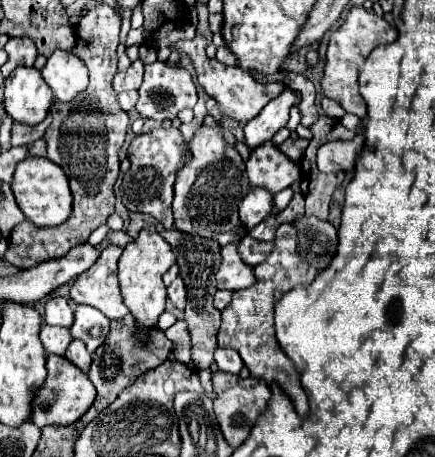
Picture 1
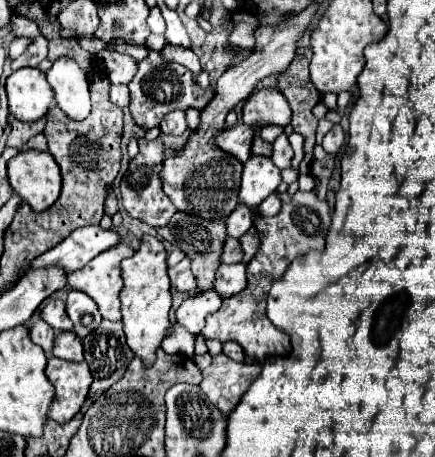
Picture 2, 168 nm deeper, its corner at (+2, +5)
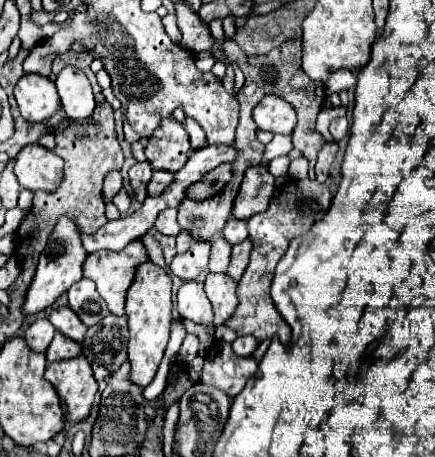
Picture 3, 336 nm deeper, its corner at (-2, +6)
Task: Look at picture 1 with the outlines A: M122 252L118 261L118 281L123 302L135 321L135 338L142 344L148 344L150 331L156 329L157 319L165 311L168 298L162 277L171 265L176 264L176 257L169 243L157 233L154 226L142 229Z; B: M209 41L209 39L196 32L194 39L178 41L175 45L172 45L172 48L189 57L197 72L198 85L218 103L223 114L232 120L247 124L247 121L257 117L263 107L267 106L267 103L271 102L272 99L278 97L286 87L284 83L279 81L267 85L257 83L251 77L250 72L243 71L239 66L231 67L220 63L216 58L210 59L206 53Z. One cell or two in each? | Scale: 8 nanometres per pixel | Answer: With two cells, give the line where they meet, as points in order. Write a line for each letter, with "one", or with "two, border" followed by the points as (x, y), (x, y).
A: one
B: one

